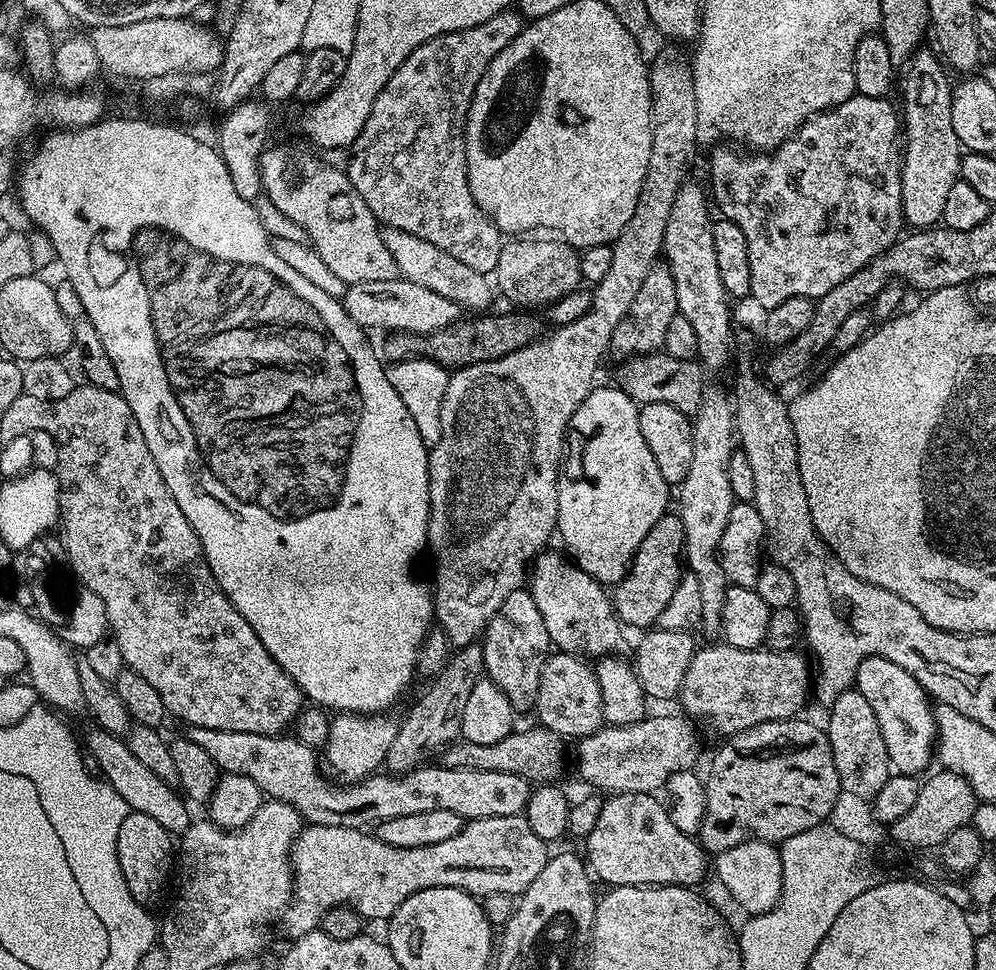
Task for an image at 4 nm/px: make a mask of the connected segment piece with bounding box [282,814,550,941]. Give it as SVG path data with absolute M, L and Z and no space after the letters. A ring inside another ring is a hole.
M521 814L518 816L507 816L506 818L478 818L477 820L469 820L465 823L462 830L458 830L458 834L454 834L454 838L446 838L446 842L434 842L434 846L390 846L386 842L382 842L375 834L368 830L358 828L347 828L346 826L322 826L321 824L308 824L301 827L300 832L296 835L296 841L292 843L290 859L292 861L292 899L284 907L282 913L282 921L284 920L284 932L288 935L287 939L293 941L298 939L302 934L310 934L319 929L322 918L332 908L347 906L353 908L356 913L365 921L381 920L387 922L391 920L394 913L398 910L398 906L402 906L402 902L406 902L406 898L410 898L414 894L418 894L422 890L430 890L431 888L457 888L463 892L471 892L473 896L482 898L486 894L494 894L501 892L510 897L524 892L530 886L530 882L534 882L534 878L538 878L538 874L542 874L542 866L546 866L550 855L549 845L542 838L538 838L538 834L534 834L534 830L530 830L530 822L526 822L526 818Z

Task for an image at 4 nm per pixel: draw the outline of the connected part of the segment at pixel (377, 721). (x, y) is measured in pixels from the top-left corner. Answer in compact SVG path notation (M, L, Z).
M336 712L328 725L328 740L322 747L322 756L344 782L355 782L371 776L385 763L387 751L399 734L401 721L392 714L357 714Z

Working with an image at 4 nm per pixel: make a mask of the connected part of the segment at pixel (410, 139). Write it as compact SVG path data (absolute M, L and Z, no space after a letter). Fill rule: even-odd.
M509 10L494 14L494 18L473 28L454 30L450 34L430 38L430 42L422 42L422 46L418 46L418 50L414 50L398 70L394 70L390 82L382 86L378 98L374 98L374 106L370 106L362 134L358 134L347 153L346 171L350 182L381 225L431 242L438 246L438 250L446 250L446 254L458 258L458 262L485 274L495 273L498 266L502 233L480 209L478 202L474 202L474 194L470 194L464 123L474 90L482 74L486 74L486 66L490 66L493 58L518 38L521 27L519 11Z

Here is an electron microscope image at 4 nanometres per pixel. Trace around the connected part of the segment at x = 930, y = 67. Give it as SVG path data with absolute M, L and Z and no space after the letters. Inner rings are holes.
M924 46L912 53L902 65L902 71L898 76L898 92L900 88L900 96L904 99L904 108L902 104L902 163L900 166L900 173L902 174L902 210L904 211L904 223L909 229L923 230L939 225L944 218L944 211L946 210L946 197L949 191L954 187L954 182L960 179L960 157L962 149L958 142L958 134L954 134L954 121L950 119L950 102L952 101L952 90L954 87L953 81L948 81L949 73L946 71L945 65L942 63L941 57L937 55L931 47Z

